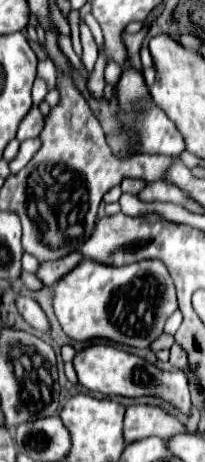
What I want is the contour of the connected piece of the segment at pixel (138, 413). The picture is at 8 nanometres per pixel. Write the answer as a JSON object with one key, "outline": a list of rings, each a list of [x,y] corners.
{"outline":[[[130,405],[124,417],[124,439],[126,443],[142,437],[174,437],[174,433],[188,433],[186,425],[168,415],[158,405]]]}

